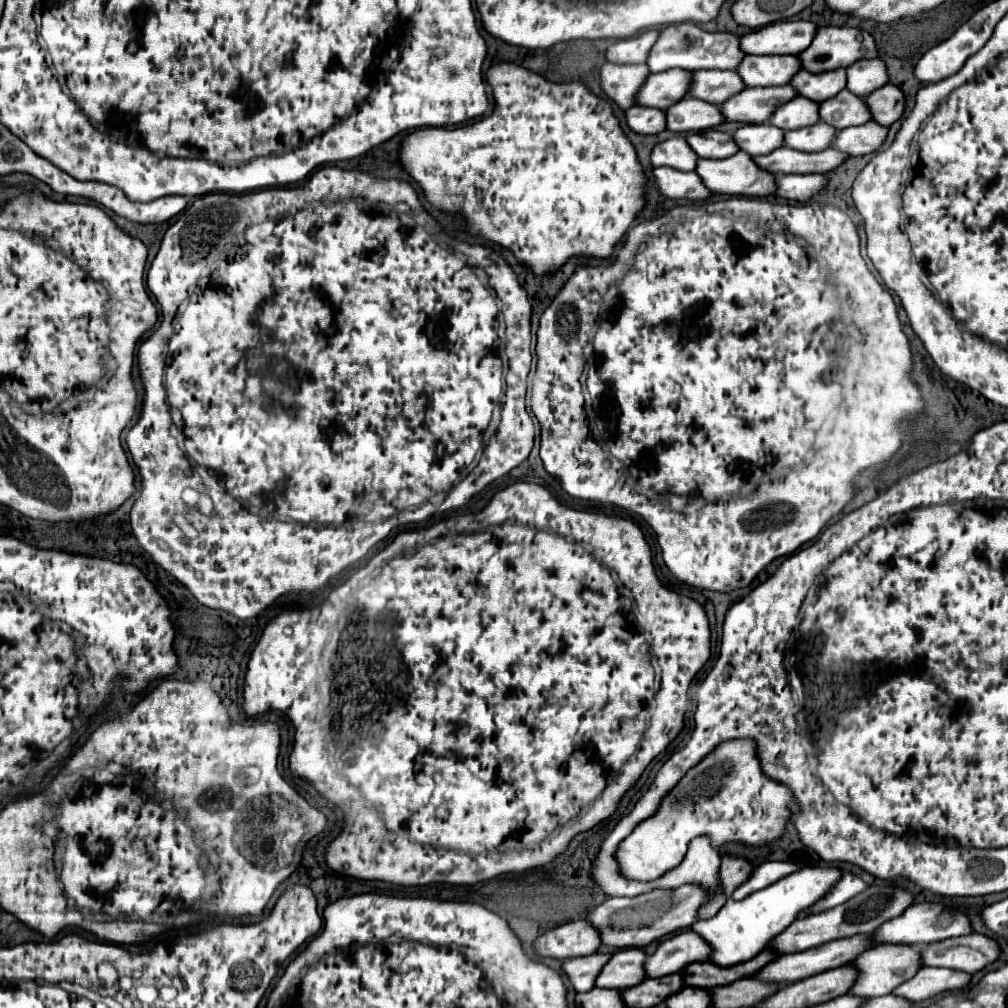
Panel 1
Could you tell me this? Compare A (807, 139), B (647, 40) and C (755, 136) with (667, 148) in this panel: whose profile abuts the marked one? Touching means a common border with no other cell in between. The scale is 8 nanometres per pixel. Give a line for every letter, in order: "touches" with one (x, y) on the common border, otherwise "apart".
A: apart
B: apart
C: apart

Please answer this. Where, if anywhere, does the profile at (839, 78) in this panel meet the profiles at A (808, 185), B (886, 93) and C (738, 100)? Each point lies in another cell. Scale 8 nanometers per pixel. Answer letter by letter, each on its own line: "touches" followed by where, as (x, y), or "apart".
A: apart
B: apart
C: touches (794, 88)

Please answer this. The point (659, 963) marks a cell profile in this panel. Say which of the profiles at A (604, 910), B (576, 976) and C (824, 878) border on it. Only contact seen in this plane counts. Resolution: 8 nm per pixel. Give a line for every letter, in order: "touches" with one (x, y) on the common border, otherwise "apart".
A: touches (665, 937)
B: apart
C: touches (703, 940)

